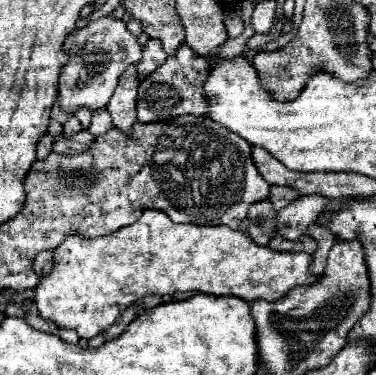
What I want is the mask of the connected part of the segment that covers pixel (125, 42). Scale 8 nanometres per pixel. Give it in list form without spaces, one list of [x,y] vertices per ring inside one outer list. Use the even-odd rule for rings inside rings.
[[[114,16],[98,18],[84,28],[76,28],[72,34],[68,34],[64,50],[68,52],[68,62],[60,72],[58,96],[60,106],[66,112],[74,112],[80,106],[86,106],[90,110],[106,106],[122,72],[142,58],[138,38],[128,30],[124,20],[118,20]]]

